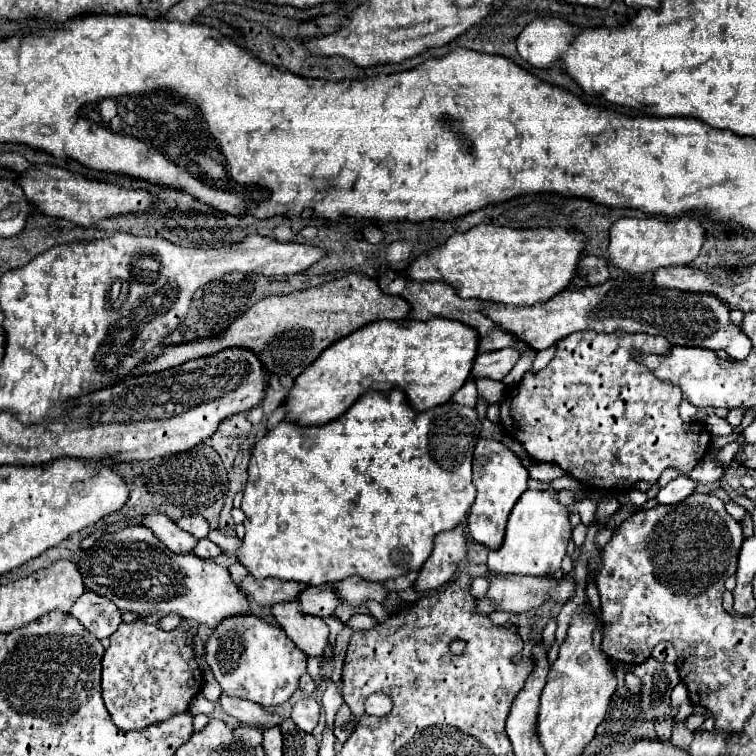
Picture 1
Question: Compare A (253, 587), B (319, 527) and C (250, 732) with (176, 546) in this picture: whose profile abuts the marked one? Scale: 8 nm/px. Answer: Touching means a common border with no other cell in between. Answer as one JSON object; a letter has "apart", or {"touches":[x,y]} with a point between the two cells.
{"A":"apart","B":"apart","C":"apart"}

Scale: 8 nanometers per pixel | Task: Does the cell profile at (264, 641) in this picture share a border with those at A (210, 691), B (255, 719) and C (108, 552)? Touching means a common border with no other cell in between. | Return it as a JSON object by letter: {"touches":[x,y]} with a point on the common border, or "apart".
{"A":{"touches":[215,677]},"B":{"touches":[244,699]},"C":{"touches":[230,615]}}

